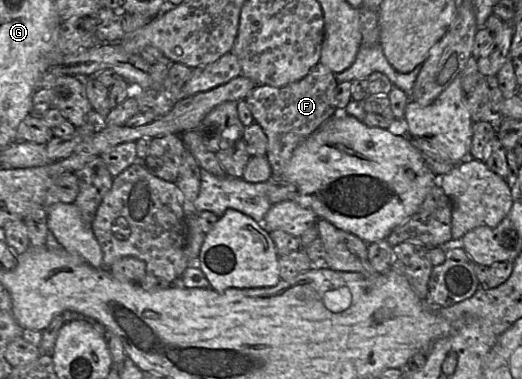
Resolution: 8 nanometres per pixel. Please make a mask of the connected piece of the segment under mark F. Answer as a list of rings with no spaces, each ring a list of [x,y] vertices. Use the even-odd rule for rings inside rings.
[[[318,62],[299,81],[282,87],[257,85],[247,95],[245,101],[254,122],[261,126],[267,136],[265,155],[271,166],[271,178],[282,178],[296,147],[337,111],[335,107],[337,84],[335,74]]]

